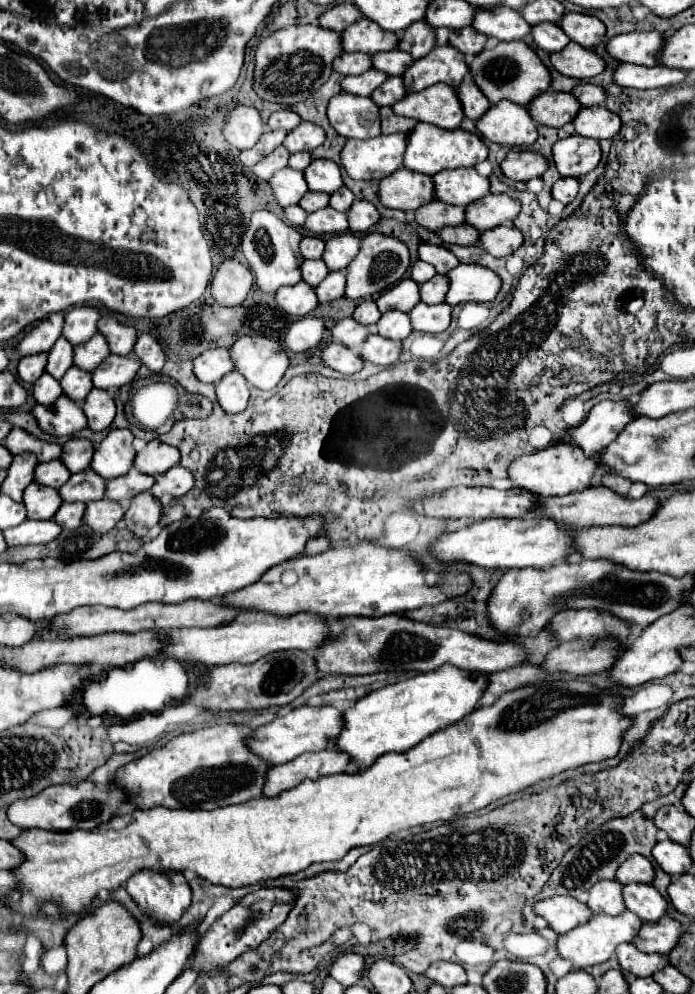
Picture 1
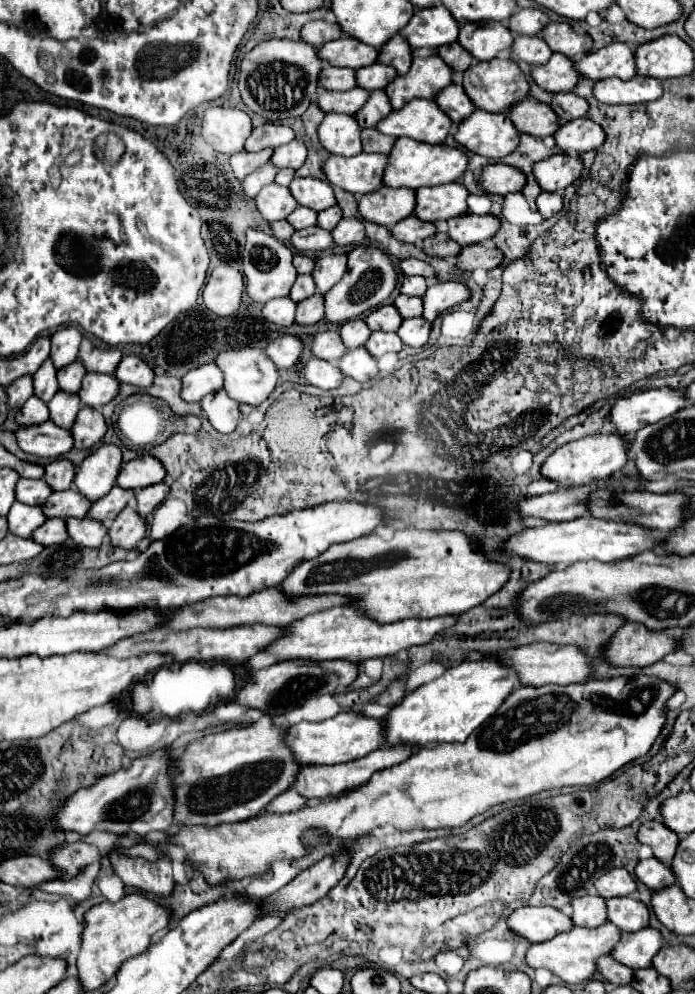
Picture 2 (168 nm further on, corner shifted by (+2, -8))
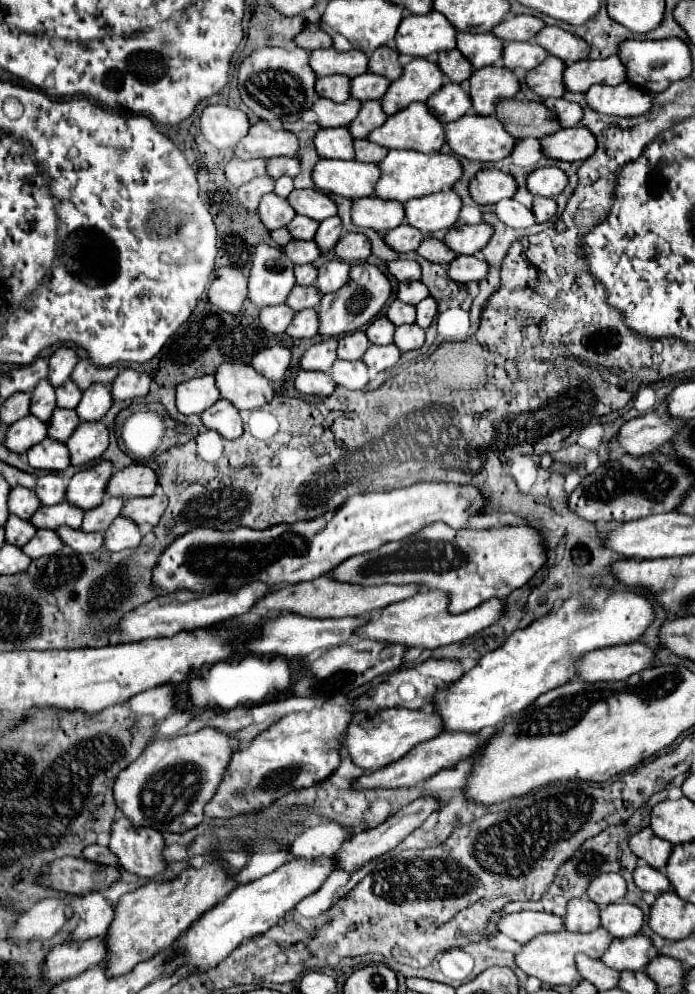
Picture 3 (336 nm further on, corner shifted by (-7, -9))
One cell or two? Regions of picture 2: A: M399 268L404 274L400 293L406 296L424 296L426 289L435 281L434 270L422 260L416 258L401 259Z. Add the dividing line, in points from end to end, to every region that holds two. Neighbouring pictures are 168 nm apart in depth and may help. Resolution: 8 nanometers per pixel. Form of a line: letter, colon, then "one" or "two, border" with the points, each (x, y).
A: two, border (404, 277), (406, 275), (421, 275), (429, 284)

